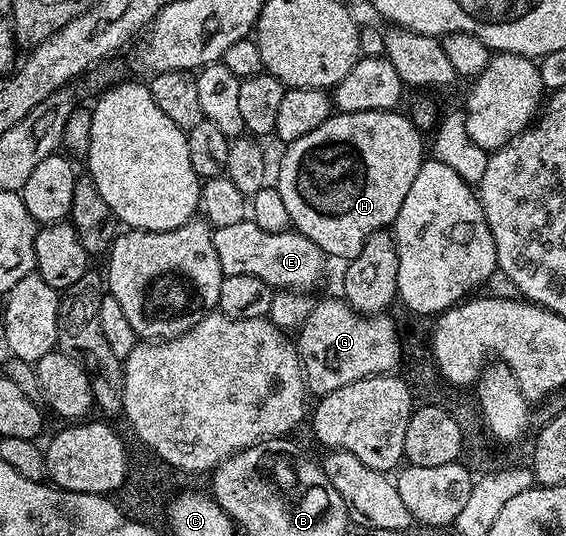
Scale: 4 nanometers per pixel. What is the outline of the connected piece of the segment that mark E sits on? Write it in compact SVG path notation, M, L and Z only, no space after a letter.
M244 221L224 228L214 228L213 249L217 249L217 261L221 263L224 275L252 275L261 277L273 289L307 289L310 283L315 283L323 275L323 262L325 256L323 250L309 237L305 237L300 231L288 229L281 233L265 233L258 225L250 221Z

